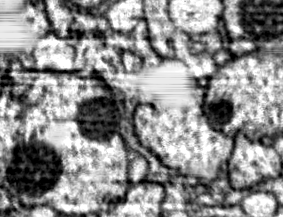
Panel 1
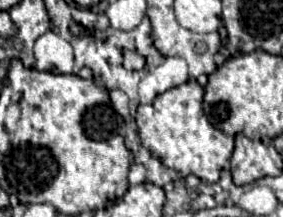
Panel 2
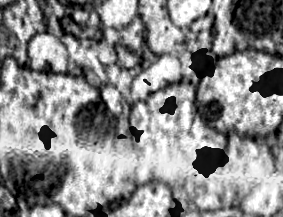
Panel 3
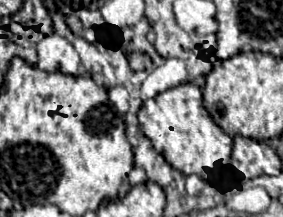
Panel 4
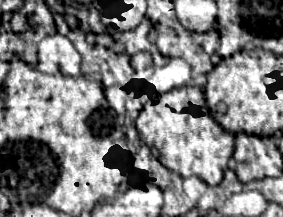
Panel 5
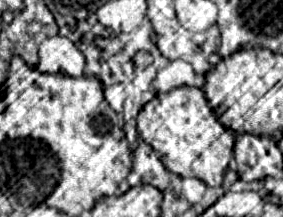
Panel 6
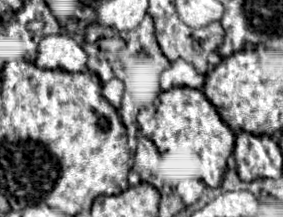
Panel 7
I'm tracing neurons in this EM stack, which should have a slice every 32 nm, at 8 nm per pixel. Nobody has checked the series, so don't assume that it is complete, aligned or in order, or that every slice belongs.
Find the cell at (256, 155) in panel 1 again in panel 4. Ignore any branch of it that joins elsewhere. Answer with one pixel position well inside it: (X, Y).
(251, 159)

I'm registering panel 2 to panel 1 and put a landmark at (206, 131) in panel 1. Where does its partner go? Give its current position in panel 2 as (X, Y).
(206, 130)

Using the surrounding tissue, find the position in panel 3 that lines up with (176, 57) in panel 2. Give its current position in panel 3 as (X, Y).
(169, 56)

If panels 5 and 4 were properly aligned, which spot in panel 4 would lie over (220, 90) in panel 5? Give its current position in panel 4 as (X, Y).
(218, 90)

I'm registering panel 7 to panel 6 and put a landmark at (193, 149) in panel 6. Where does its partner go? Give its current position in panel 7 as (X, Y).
(192, 144)

